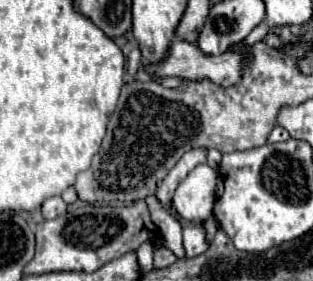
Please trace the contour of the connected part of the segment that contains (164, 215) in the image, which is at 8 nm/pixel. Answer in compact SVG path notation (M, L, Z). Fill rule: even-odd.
M147 196L147 206L151 212L151 218L155 222L155 226L161 232L161 238L165 242L165 246L177 256L177 258L185 258L185 250L183 250L183 240L181 240L181 224L167 212L163 210L163 206L157 202L155 196Z

